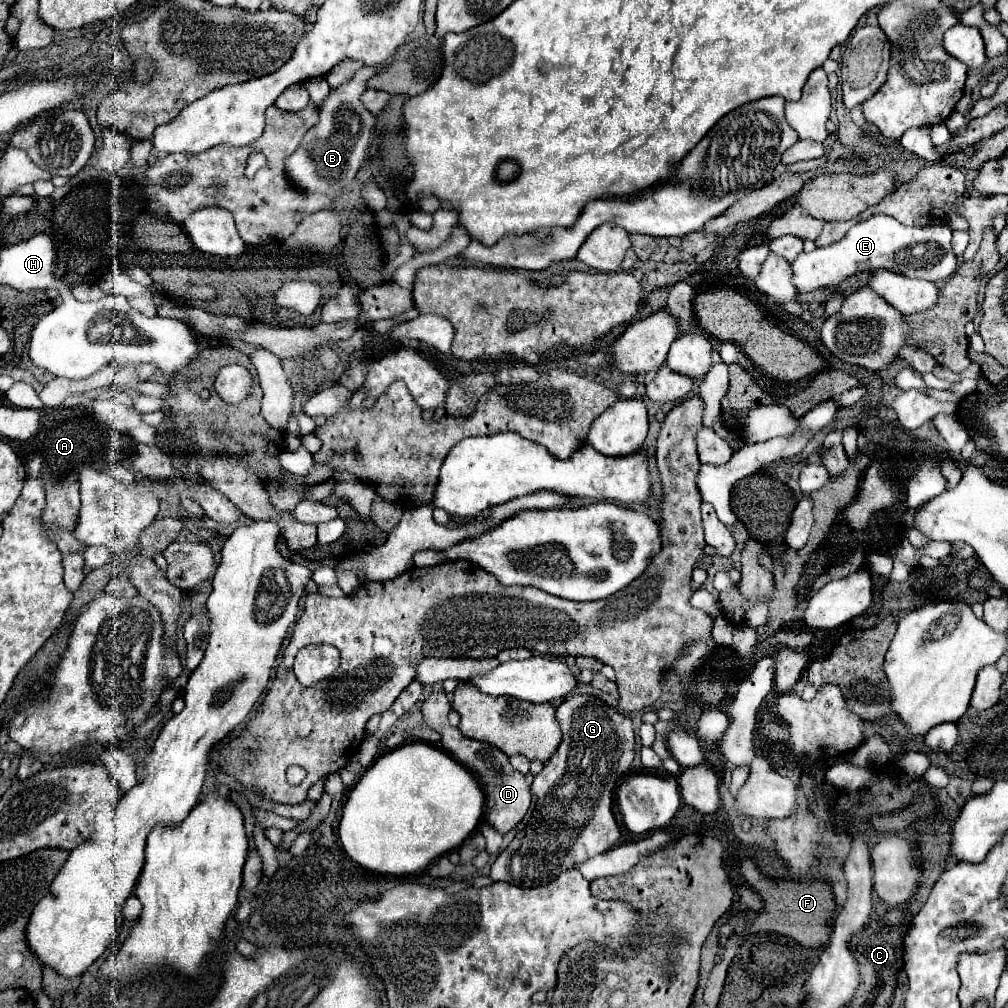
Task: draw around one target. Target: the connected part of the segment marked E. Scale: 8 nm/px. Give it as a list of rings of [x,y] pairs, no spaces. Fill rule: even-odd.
[[[876,214],[852,226],[842,240],[824,248],[816,248],[814,252],[808,254],[802,252],[798,260],[792,262],[794,286],[800,292],[812,292],[828,288],[832,284],[840,284],[842,280],[858,272],[878,270],[878,268],[888,268],[904,276],[926,278],[930,282],[942,284],[958,268],[958,260],[952,252],[950,242],[952,242],[952,230],[946,224],[904,226],[890,216]]]

